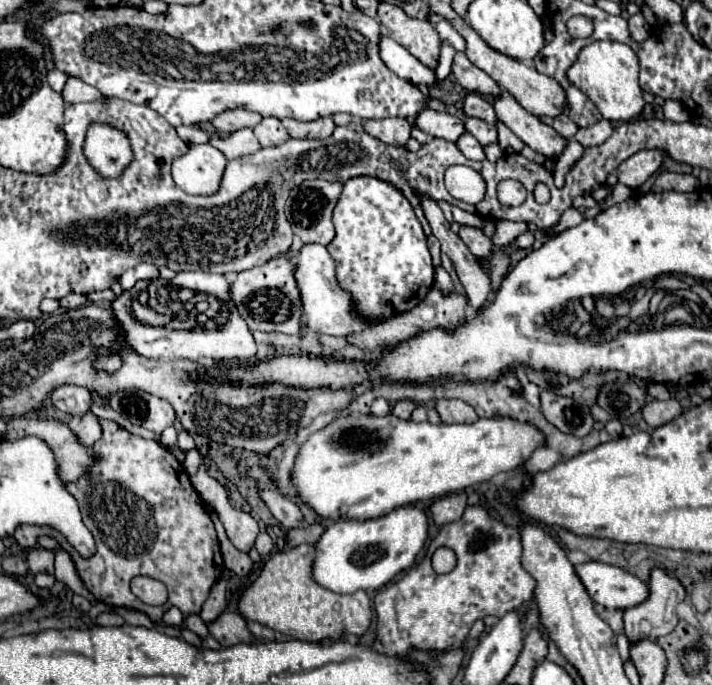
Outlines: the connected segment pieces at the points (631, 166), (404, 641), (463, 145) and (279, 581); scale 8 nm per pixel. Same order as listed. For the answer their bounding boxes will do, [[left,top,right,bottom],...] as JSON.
[[617,150,663,188],[375,506,535,656],[455,132,485,160],[237,544,371,642]]

